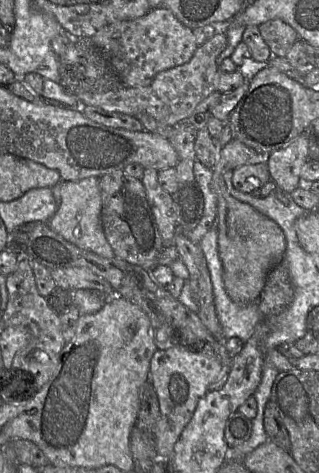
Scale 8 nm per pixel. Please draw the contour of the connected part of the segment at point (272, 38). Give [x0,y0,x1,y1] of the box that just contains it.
[258,19,299,57]

